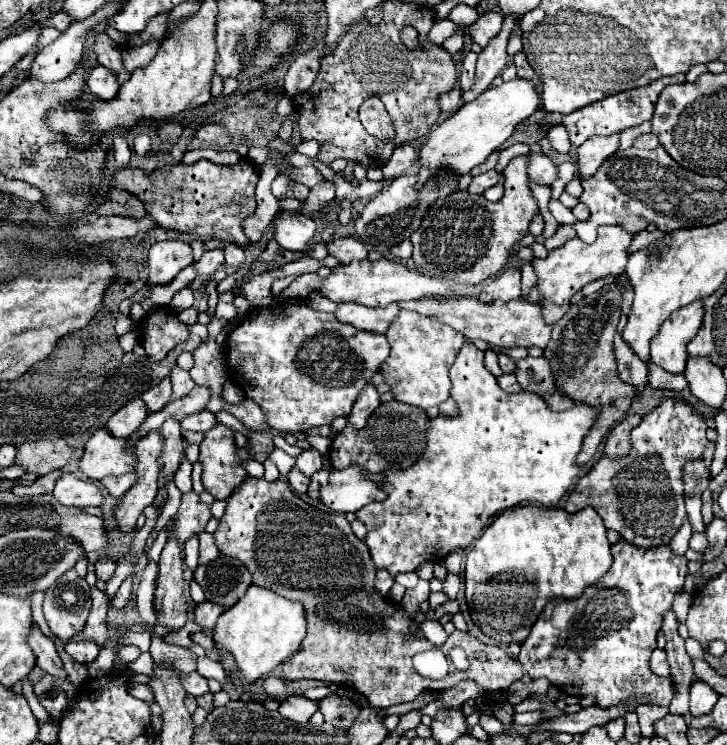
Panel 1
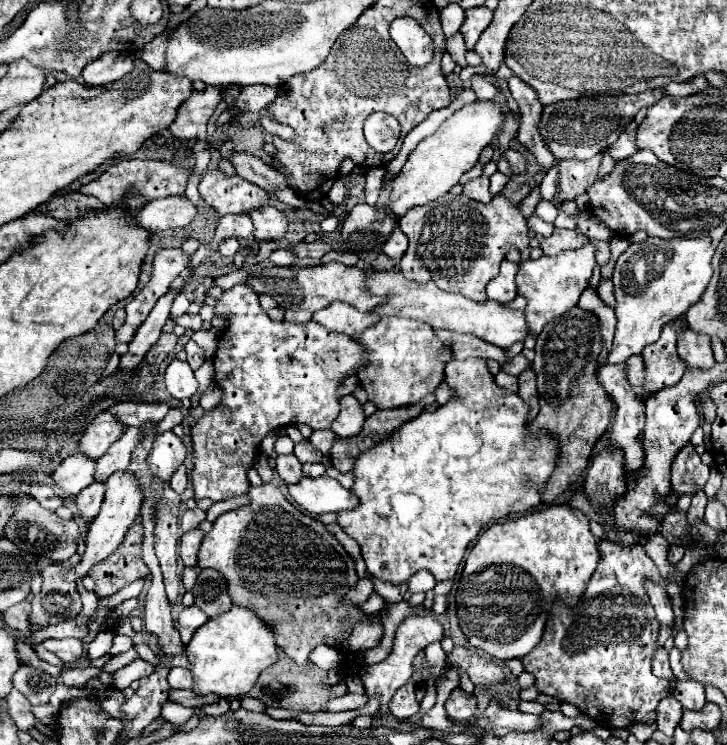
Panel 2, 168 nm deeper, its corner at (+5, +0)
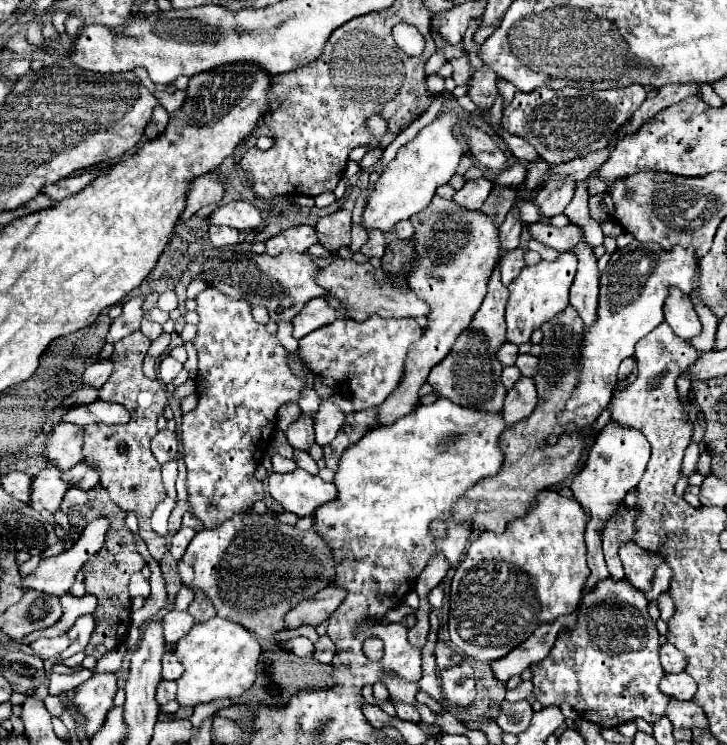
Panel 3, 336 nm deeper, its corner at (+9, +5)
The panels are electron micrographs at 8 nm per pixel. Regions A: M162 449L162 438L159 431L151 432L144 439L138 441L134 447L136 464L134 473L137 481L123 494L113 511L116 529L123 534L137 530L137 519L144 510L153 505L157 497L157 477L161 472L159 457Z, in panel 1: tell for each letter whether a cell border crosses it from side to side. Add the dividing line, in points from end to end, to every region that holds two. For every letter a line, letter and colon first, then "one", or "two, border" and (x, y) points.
A: one

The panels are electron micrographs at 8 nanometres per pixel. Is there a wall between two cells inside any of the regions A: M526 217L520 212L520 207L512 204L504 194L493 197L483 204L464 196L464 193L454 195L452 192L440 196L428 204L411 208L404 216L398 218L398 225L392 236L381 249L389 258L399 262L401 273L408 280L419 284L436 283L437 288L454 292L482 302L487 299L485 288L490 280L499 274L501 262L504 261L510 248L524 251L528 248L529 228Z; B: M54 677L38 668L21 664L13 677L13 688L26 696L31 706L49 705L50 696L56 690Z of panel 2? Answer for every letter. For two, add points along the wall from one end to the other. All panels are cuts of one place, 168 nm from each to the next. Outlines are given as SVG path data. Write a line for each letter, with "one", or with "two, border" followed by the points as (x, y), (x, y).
A: two, border (399, 227), (408, 241), (407, 247), (399, 261)
B: one

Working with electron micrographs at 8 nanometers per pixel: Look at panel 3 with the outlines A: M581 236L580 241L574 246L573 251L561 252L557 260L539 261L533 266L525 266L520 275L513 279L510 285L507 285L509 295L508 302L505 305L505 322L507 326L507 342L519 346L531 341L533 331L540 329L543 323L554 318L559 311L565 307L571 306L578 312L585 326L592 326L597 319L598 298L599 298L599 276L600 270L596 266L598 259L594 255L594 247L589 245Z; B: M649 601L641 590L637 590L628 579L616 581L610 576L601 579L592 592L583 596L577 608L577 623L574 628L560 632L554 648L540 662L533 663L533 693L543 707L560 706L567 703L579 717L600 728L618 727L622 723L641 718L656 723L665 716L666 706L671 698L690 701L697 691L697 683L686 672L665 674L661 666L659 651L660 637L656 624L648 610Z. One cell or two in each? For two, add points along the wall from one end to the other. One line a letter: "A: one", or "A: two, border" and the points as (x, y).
A: two, border (573, 251), (577, 265), (568, 294), (569, 305)
B: two, border (664, 673), (658, 687), (670, 698)

